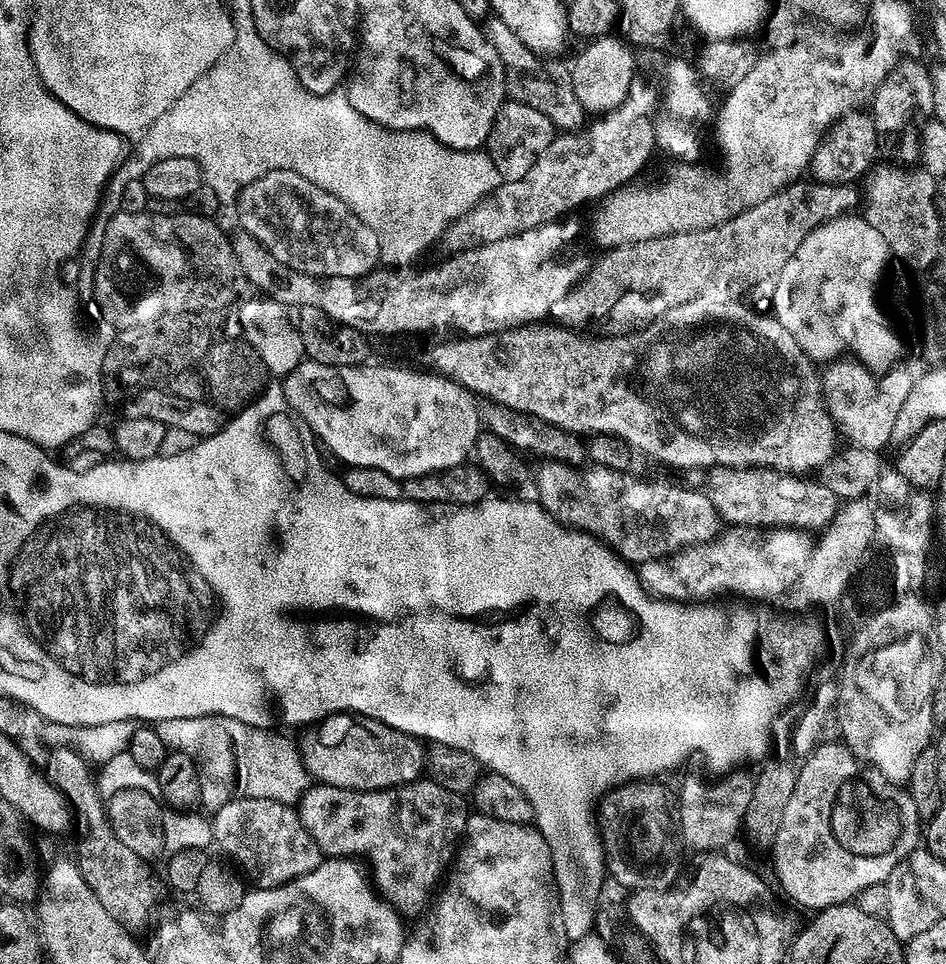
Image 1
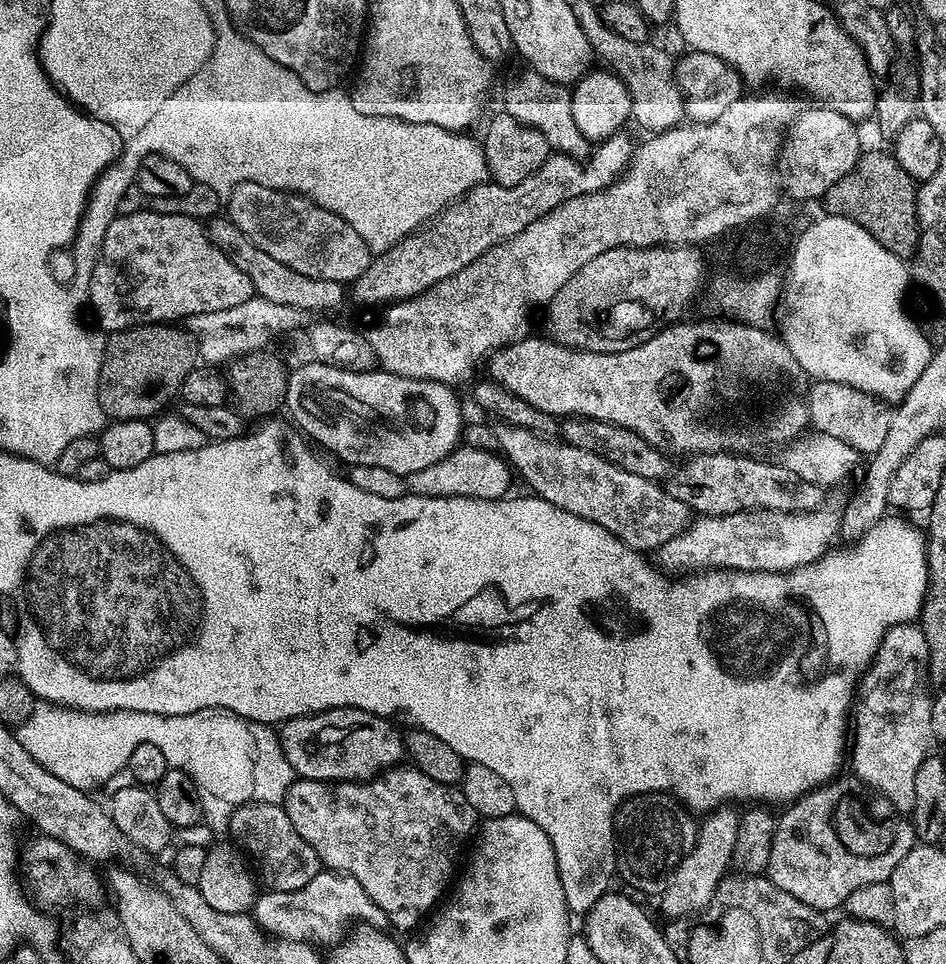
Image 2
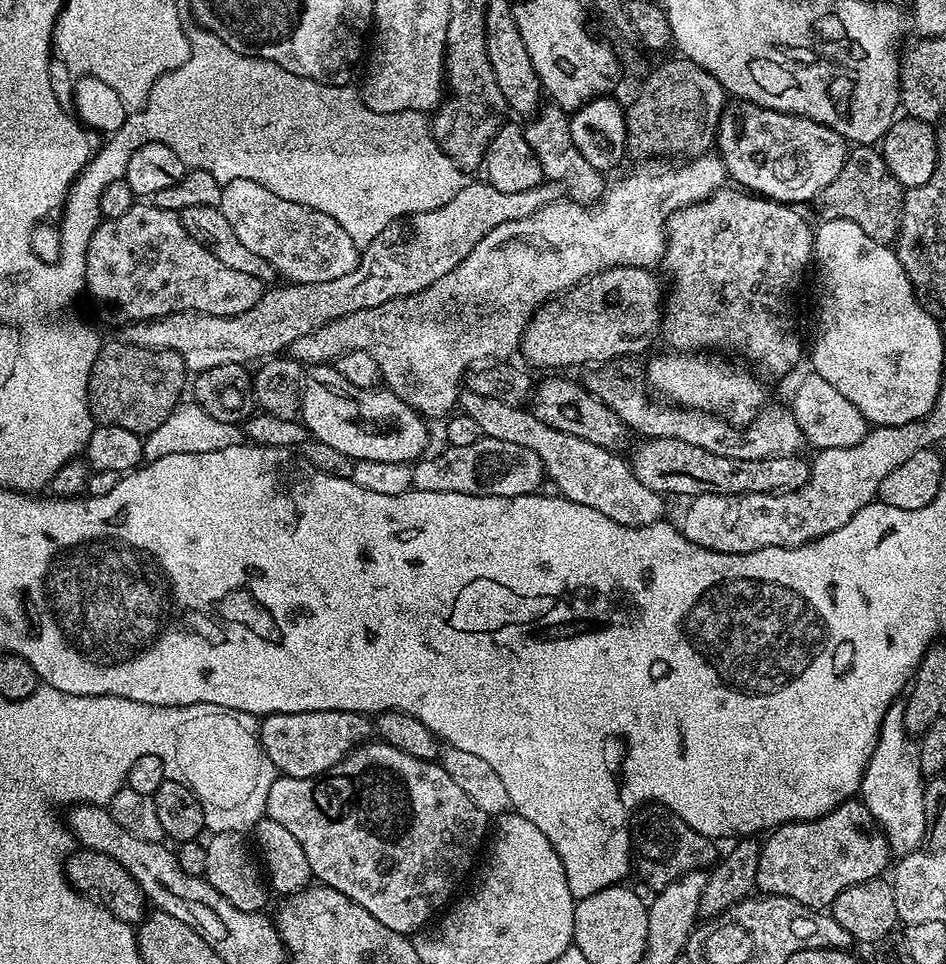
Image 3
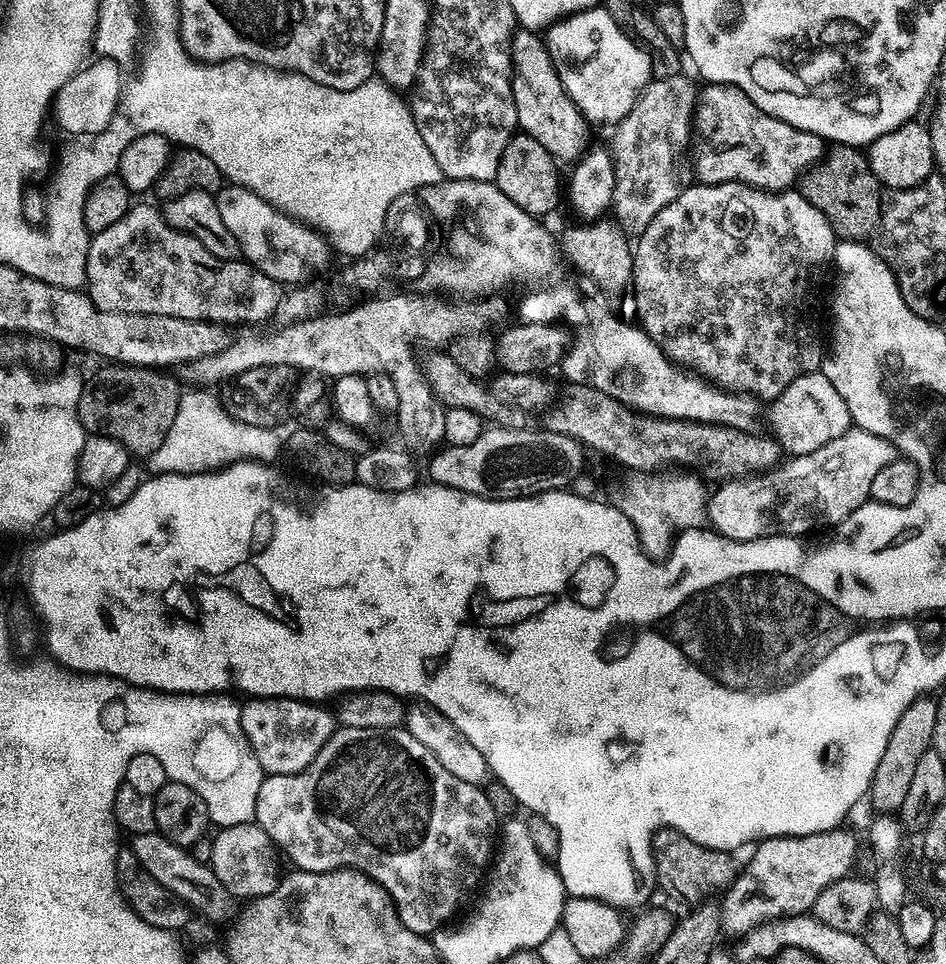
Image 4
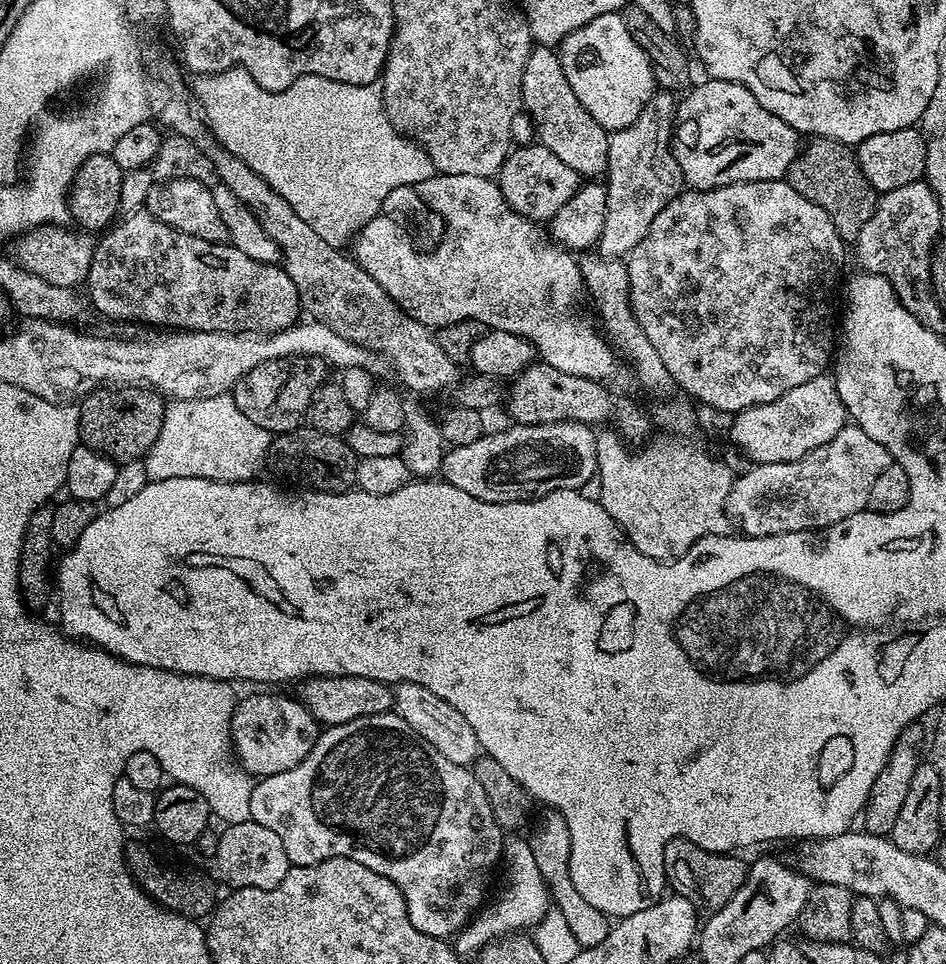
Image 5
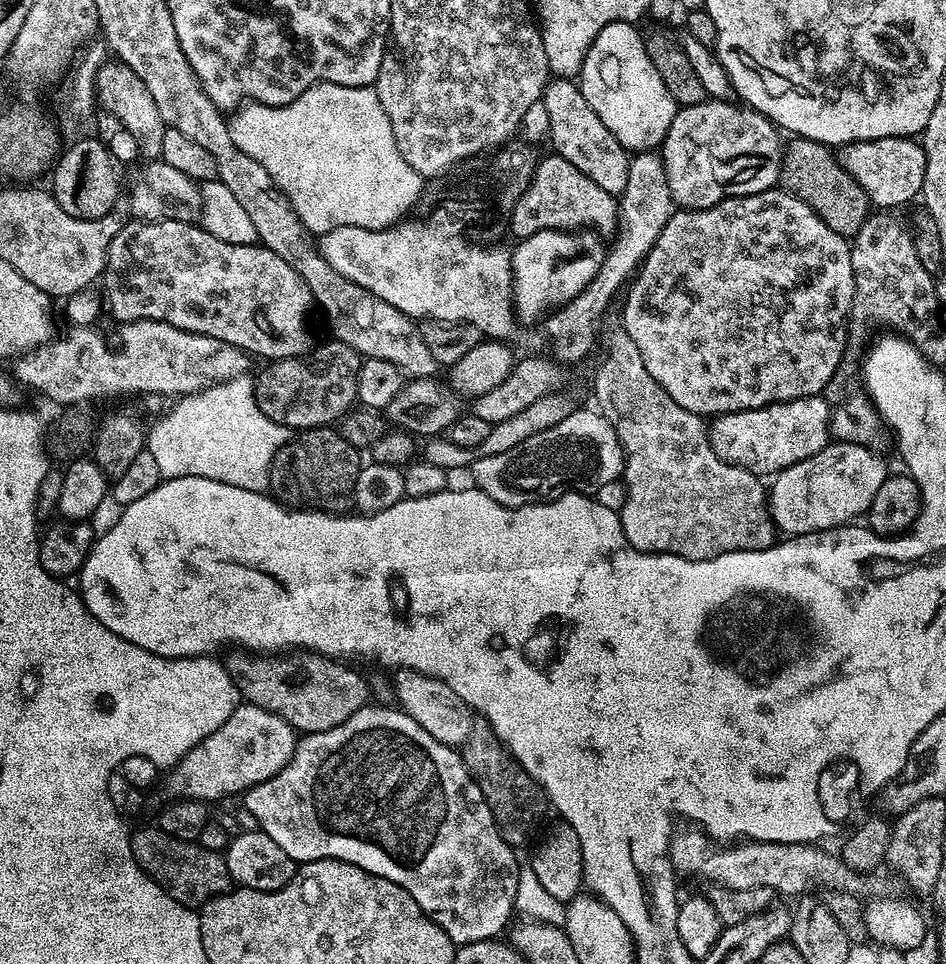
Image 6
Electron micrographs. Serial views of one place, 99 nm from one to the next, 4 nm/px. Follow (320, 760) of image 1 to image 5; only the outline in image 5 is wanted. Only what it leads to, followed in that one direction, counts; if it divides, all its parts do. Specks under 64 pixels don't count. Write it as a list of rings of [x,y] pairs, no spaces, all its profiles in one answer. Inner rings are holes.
[[[256,690],[253,696],[239,701],[232,715],[232,743],[240,767],[247,770],[253,778],[263,778],[282,774],[306,754],[320,737],[321,725],[310,714],[306,705],[299,699],[288,696],[275,696],[272,690]]]

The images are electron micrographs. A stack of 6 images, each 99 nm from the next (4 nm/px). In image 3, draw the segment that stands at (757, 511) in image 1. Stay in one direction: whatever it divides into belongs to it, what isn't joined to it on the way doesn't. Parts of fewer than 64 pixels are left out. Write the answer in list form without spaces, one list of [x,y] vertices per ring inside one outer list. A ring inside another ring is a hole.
[[[676,438],[641,439],[640,449],[630,456],[632,472],[650,491],[665,497],[688,496],[695,498],[705,492],[719,496],[741,496],[747,492],[793,492],[808,480],[810,467],[803,455],[772,456],[764,460],[742,461],[738,458],[719,457],[699,446]]]

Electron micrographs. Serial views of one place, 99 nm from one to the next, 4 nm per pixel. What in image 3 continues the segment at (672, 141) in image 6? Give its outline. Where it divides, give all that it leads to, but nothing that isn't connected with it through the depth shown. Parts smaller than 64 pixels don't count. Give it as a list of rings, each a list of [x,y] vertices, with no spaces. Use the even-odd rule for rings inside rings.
[[[732,102],[727,105],[724,109],[724,113],[720,116],[720,127],[716,130],[716,138],[714,141],[715,147],[720,147],[718,151],[718,158],[724,164],[725,173],[729,177],[732,176],[737,180],[741,189],[747,190],[749,193],[757,196],[762,196],[766,200],[776,200],[780,204],[791,204],[793,206],[800,206],[803,200],[808,202],[815,201],[816,195],[822,190],[826,190],[826,186],[830,186],[830,182],[834,182],[834,178],[838,178],[838,173],[842,171],[842,166],[848,161],[848,154],[850,151],[849,141],[845,140],[844,137],[839,136],[836,131],[830,126],[825,124],[819,124],[814,122],[810,118],[805,116],[792,116],[789,112],[779,112],[778,110],[770,110],[769,108],[763,108],[757,104],[750,104],[747,102]]]

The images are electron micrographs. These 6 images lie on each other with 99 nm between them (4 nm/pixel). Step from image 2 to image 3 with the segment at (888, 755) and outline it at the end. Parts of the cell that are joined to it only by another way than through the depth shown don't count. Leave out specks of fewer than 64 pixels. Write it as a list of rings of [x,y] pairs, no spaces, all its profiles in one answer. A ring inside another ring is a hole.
[[[890,707],[880,723],[880,733],[876,735],[876,745],[864,768],[858,796],[866,810],[874,814],[888,840],[889,849],[897,857],[908,856],[922,845],[926,834],[925,783],[920,770],[920,749],[906,730],[903,707]]]

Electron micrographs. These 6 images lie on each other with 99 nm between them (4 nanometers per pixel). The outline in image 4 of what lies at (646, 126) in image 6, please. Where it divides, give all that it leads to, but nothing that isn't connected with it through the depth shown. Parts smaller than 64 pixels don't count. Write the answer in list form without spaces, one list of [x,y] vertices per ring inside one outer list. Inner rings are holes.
[[[603,6],[588,8],[585,12],[575,12],[567,18],[548,25],[546,47],[566,94],[592,126],[619,124],[622,118],[626,118],[626,114],[630,114],[634,102],[640,96],[640,91],[648,85],[649,80],[653,79],[652,63],[648,53],[618,26],[618,22],[614,22],[614,18],[610,18],[610,14]]]

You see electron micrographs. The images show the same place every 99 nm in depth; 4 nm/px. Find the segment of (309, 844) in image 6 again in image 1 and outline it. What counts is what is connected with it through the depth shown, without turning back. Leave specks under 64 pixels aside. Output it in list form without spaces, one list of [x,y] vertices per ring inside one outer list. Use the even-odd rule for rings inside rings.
[[[421,778],[412,784],[373,792],[346,790],[329,784],[312,786],[300,797],[298,811],[300,821],[304,823],[325,857],[363,858],[374,872],[376,867],[378,888],[384,899],[401,917],[409,918],[408,916],[416,915],[419,917],[429,907],[446,869],[453,863],[470,815],[469,809],[464,809],[464,803],[465,797],[446,790],[446,786],[431,778]]]

